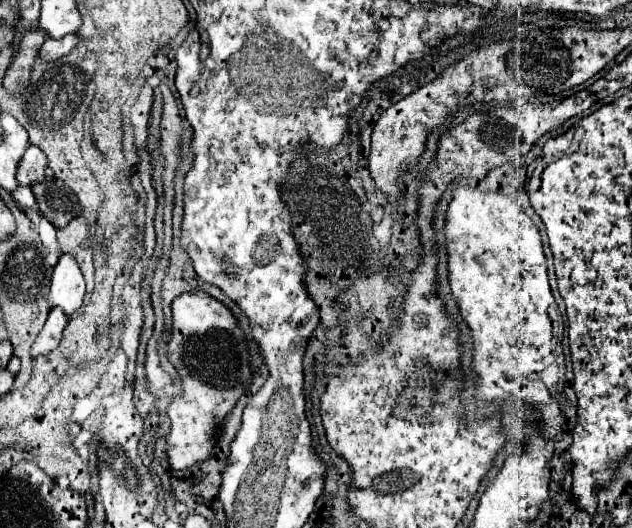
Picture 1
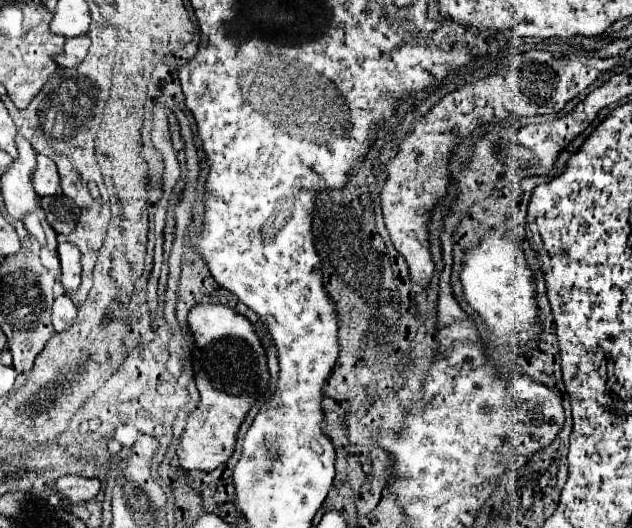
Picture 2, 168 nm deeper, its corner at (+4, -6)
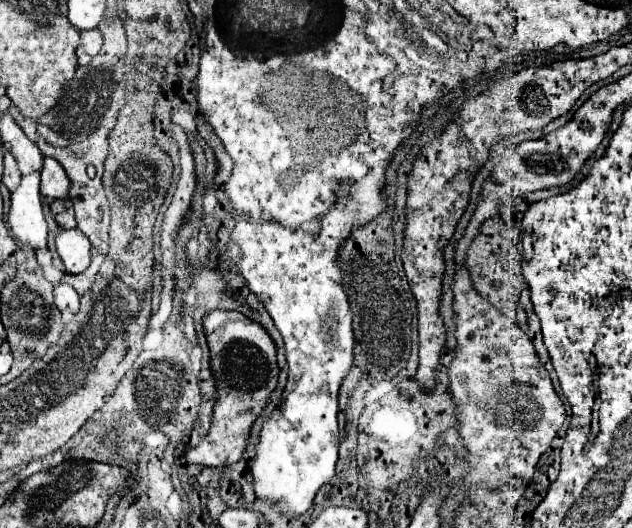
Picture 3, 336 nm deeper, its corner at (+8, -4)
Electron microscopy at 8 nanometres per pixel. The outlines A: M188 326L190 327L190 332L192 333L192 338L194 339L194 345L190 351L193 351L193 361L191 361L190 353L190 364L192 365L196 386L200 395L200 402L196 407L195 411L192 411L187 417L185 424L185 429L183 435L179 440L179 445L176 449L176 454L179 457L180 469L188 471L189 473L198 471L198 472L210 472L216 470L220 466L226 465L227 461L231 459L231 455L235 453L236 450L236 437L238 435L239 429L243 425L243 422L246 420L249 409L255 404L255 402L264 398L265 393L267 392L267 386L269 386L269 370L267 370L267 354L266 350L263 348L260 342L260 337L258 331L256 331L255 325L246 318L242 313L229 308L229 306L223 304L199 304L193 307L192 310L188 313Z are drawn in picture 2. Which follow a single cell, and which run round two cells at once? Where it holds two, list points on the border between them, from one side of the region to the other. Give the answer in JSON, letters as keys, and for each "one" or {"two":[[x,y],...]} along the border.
{"A":"one"}

